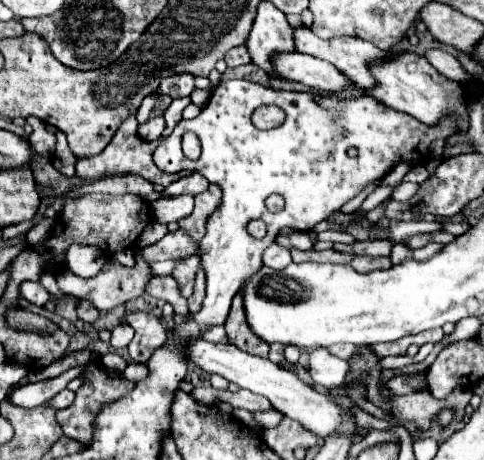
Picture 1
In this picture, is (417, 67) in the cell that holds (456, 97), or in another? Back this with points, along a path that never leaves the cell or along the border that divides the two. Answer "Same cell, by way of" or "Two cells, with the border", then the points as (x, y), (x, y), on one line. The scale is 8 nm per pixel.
Same cell, by way of (436, 89)

